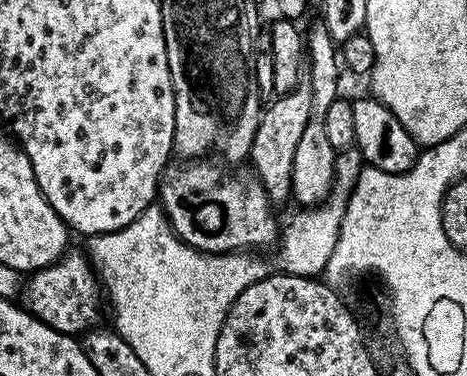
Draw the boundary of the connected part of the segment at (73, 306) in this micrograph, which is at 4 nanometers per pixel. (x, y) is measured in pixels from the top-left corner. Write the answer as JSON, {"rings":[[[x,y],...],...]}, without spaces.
{"rings":[[[67,252],[51,266],[33,271],[25,279],[20,291],[20,298],[25,309],[44,324],[48,324],[65,334],[81,336],[87,330],[99,325],[98,294],[100,298],[100,282],[87,255]]]}

